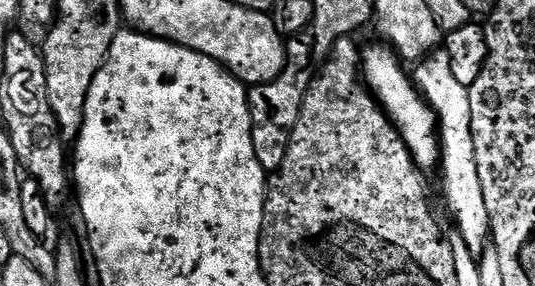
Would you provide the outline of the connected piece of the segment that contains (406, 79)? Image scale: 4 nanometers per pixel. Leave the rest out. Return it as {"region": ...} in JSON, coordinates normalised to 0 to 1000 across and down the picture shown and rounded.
{"region":[[[721,150],[693,154],[675,182],[675,266],[692,325],[708,353],[708,374],[723,395],[733,434],[744,451],[750,483],[768,549],[776,559],[778,591],[800,594],[822,570],[821,483],[817,472],[817,423],[798,353],[783,329],[770,269],[751,238],[748,199]]]}

